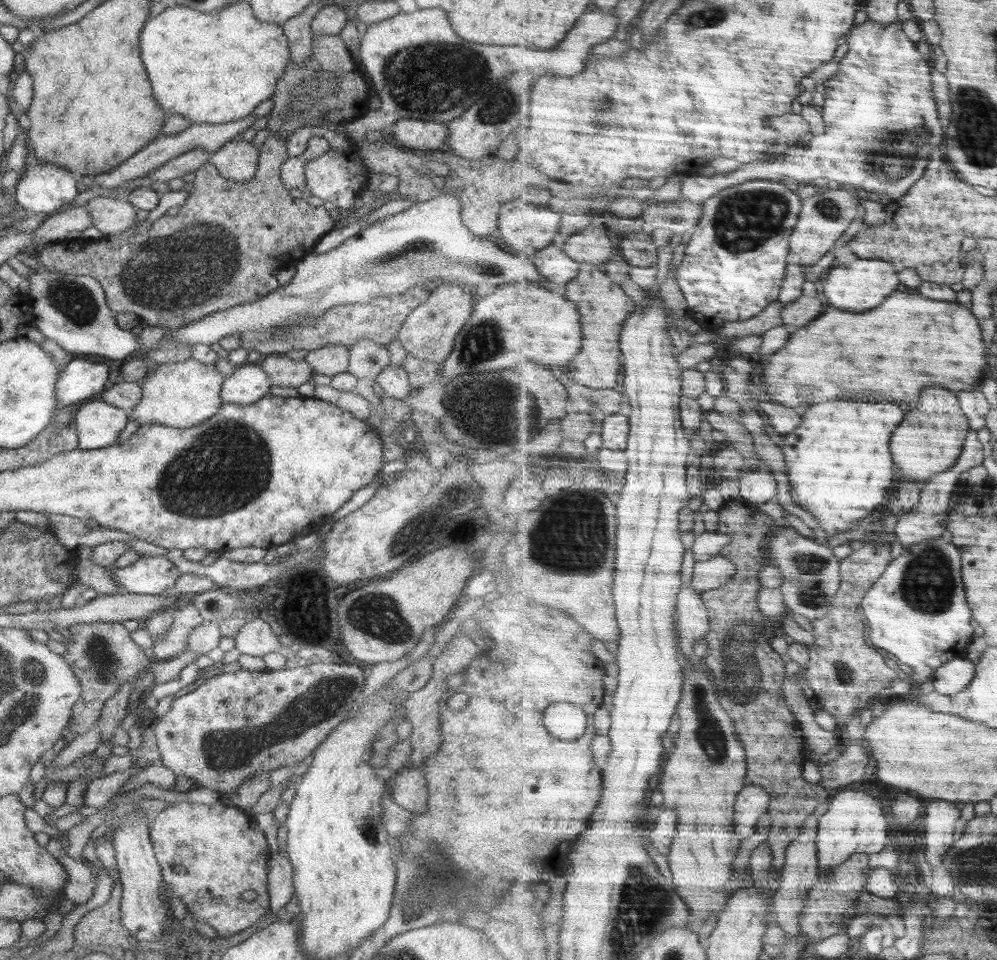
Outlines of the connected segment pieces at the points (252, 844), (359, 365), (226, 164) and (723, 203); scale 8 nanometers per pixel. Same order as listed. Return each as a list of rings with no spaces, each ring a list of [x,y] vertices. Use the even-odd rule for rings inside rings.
[[[176,802],[173,804],[168,804],[168,807],[163,811],[154,813],[154,826],[150,830],[151,843],[155,852],[155,858],[160,865],[160,870],[162,871],[162,879],[164,879],[164,886],[171,888],[171,891],[185,904],[186,912],[192,912],[194,921],[196,919],[204,919],[208,925],[212,926],[217,932],[217,935],[221,938],[229,938],[231,935],[234,935],[250,926],[254,926],[258,920],[260,920],[264,914],[269,911],[269,894],[267,888],[267,876],[269,870],[269,858],[271,852],[269,845],[266,842],[266,837],[261,830],[258,829],[257,823],[255,822],[255,817],[252,814],[242,817],[238,813],[238,808],[232,806],[232,804],[227,804],[224,802],[217,802],[214,804],[206,805],[202,803],[193,803],[193,802]],[[188,846],[194,850],[194,857],[184,858],[181,855],[182,847]],[[248,890],[254,890],[256,892],[256,898],[246,902],[241,896],[242,892],[248,892]]]
[[[360,340],[349,349],[348,372],[360,380],[375,380],[377,374],[391,364],[386,347],[374,345],[370,340]]]
[[[236,136],[216,152],[211,153],[209,162],[216,166],[224,178],[234,182],[248,182],[256,176],[258,154],[260,149]]]
[[[751,180],[720,192],[704,204],[704,220],[700,228],[696,228],[688,256],[676,275],[689,305],[687,313],[696,318],[704,330],[718,332],[728,322],[754,318],[780,300],[790,265],[791,237],[799,224],[803,202],[796,190],[778,180]]]

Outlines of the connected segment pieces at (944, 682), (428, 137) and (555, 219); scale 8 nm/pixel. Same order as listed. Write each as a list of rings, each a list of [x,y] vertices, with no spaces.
[[[955,658],[940,667],[934,676],[935,690],[955,696],[968,689],[977,673],[977,664],[966,658]]]
[[[398,119],[392,127],[390,140],[410,149],[436,151],[448,137],[447,123],[425,120]]]
[[[506,202],[500,208],[498,228],[502,240],[515,248],[548,248],[563,227],[563,213],[542,206],[518,206]]]

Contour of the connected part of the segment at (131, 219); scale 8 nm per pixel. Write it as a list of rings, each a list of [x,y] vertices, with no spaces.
[[[98,196],[86,204],[92,216],[93,226],[103,236],[114,236],[132,229],[138,224],[137,209],[126,199]]]

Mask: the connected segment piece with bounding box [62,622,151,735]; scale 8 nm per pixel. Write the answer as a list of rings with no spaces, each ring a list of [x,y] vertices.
[[[119,622],[74,624],[63,632],[62,642],[68,652],[62,654],[62,657],[68,661],[70,669],[74,671],[82,686],[81,696],[73,706],[68,729],[74,727],[74,731],[79,735],[86,733],[100,718],[106,700],[109,700],[128,679],[141,676],[150,667],[151,659],[144,654],[144,649],[132,640],[130,633]]]

